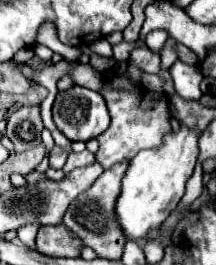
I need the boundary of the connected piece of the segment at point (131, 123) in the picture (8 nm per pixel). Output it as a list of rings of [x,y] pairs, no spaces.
[[[102,90],[102,96],[108,104],[112,122],[110,128],[98,136],[100,150],[96,152],[96,160],[108,168],[116,162],[132,160],[140,150],[144,148],[154,148],[156,144],[162,142],[162,136],[170,130],[170,110],[164,94],[158,92],[148,92],[142,90],[140,94],[130,94],[130,92],[120,92],[120,90]]]

